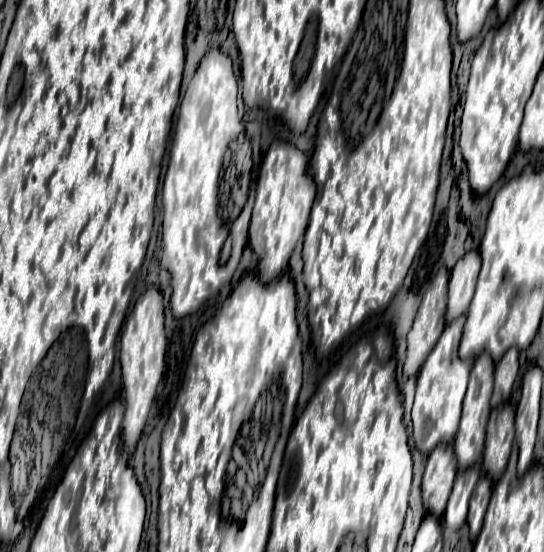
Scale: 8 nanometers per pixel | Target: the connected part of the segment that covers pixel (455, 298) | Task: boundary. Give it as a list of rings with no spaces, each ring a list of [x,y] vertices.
[[[468,252],[452,270],[450,288],[448,288],[448,310],[446,320],[454,322],[454,318],[468,312],[468,306],[474,296],[474,286],[480,270],[480,254]]]

